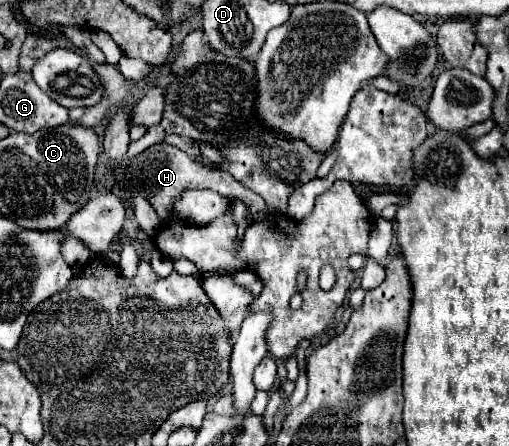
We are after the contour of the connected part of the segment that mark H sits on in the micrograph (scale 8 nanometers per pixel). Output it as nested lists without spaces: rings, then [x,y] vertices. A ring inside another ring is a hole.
[[[166,142],[150,146],[148,150],[140,152],[136,158],[128,160],[126,166],[112,164],[110,168],[112,168],[116,184],[124,190],[128,186],[134,186],[136,190],[140,190],[142,196],[152,204],[152,208],[158,212],[158,216],[162,220],[168,218],[168,214],[172,210],[172,204],[188,188],[210,188],[210,190],[214,190],[222,196],[232,196],[232,198],[238,198],[238,200],[246,202],[246,190],[248,188],[244,184],[240,184],[236,178],[232,178],[232,174],[228,174],[226,170],[208,170],[208,168],[204,170],[204,166],[196,164],[186,152],[182,152],[180,148],[170,146]]]

